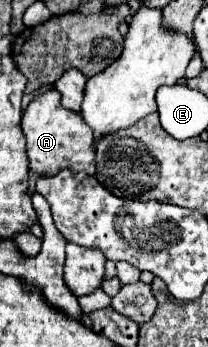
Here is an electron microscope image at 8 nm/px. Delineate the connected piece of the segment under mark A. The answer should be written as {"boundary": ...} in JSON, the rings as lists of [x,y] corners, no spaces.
{"boundary":[[[52,88],[44,94],[38,94],[28,108],[22,114],[22,132],[26,138],[26,154],[28,154],[28,162],[30,162],[30,172],[38,174],[38,176],[54,176],[58,172],[62,172],[64,168],[72,168],[74,172],[86,172],[94,176],[94,150],[92,150],[92,130],[84,124],[84,120],[80,118],[78,112],[66,110],[60,104],[60,94]]]}

